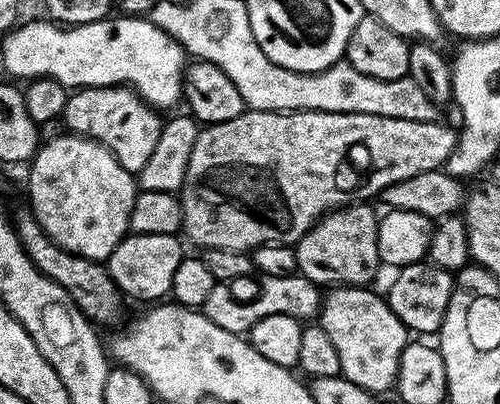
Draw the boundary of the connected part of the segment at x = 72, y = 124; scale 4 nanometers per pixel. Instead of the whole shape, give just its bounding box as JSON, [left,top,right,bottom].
[62,86,163,174]

